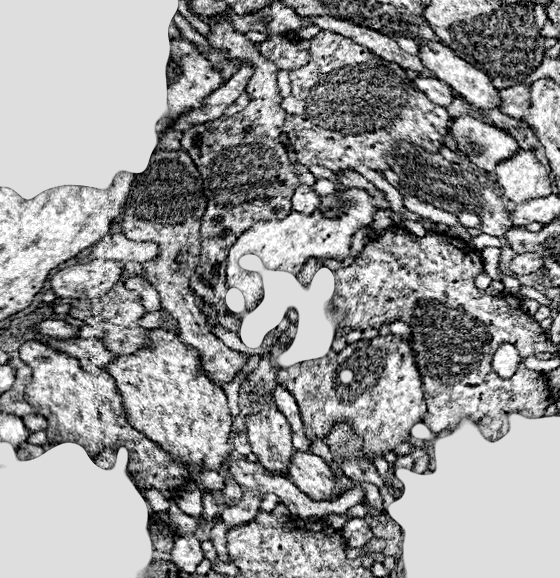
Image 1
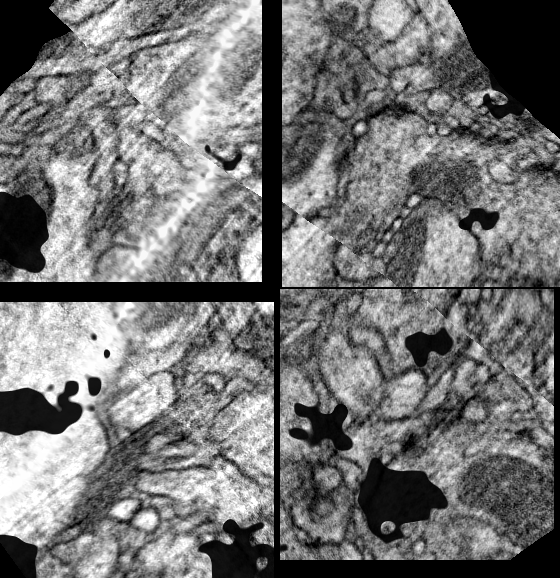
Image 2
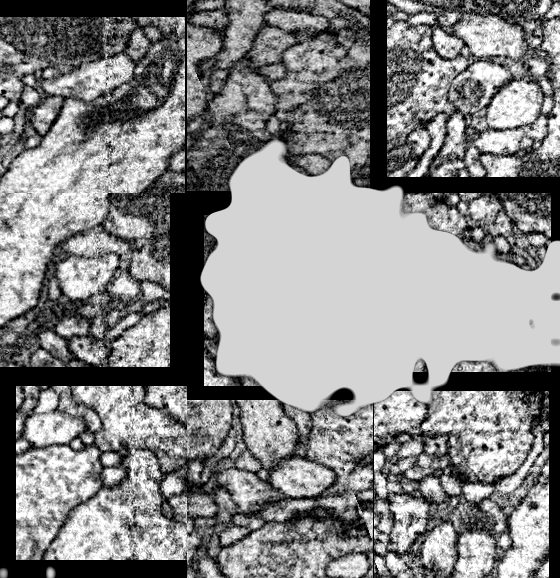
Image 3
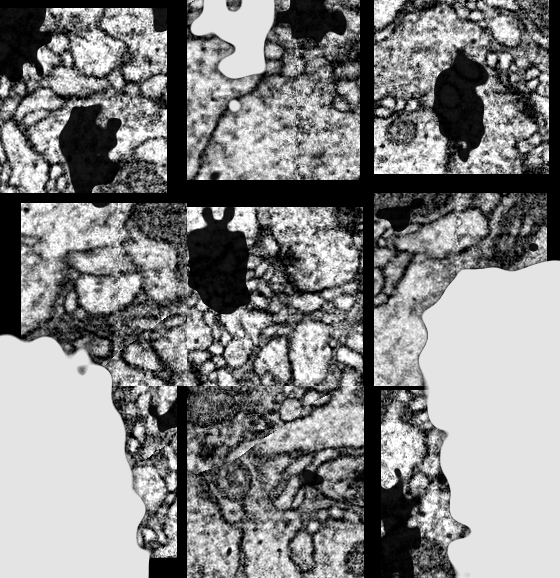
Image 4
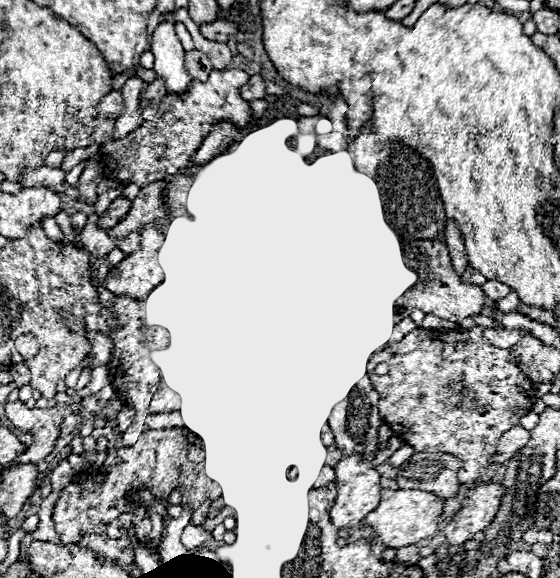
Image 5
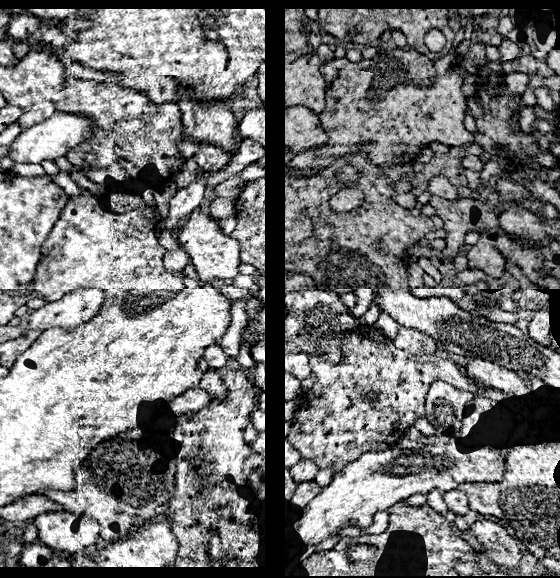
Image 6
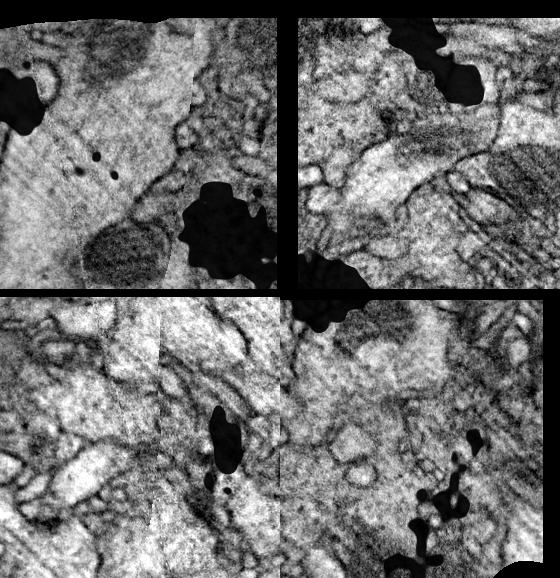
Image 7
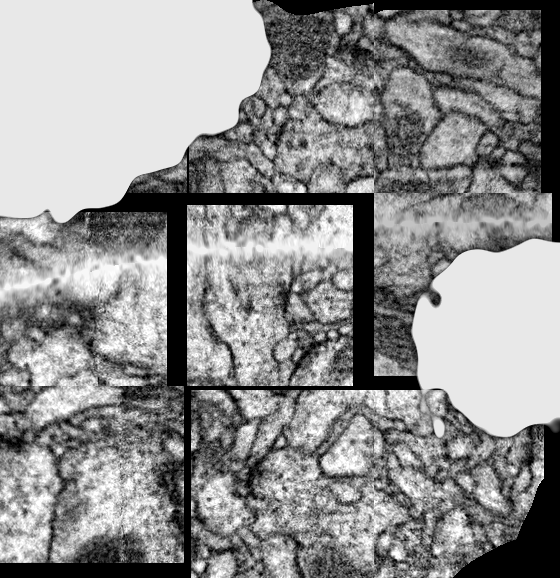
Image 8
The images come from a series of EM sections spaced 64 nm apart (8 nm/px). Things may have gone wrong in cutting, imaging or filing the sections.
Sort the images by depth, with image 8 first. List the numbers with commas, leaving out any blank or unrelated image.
8, 7, 6, 5, 4, 3, 2, 1

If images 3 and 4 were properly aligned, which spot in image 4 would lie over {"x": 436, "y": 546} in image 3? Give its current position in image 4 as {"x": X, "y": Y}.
{"x": 271, "y": 363}

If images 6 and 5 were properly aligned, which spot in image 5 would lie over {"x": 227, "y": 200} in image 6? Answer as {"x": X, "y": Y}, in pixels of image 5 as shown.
{"x": 80, "y": 231}

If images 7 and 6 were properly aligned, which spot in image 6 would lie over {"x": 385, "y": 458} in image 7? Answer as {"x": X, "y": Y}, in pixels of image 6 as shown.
{"x": 379, "y": 190}

